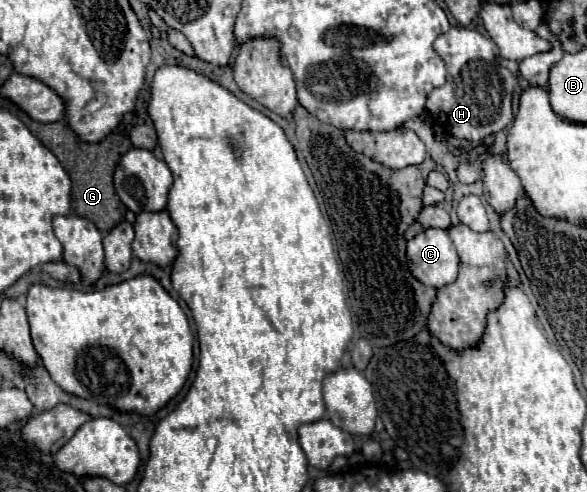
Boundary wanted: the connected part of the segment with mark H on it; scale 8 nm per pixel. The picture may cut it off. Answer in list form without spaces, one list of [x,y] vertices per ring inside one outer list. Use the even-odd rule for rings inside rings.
[[[452,26],[446,34],[436,38],[434,50],[448,68],[446,84],[436,88],[426,102],[426,110],[434,122],[442,126],[448,136],[468,142],[480,142],[490,134],[502,132],[514,120],[512,92],[516,90],[518,78],[498,64],[494,42],[478,30]]]

